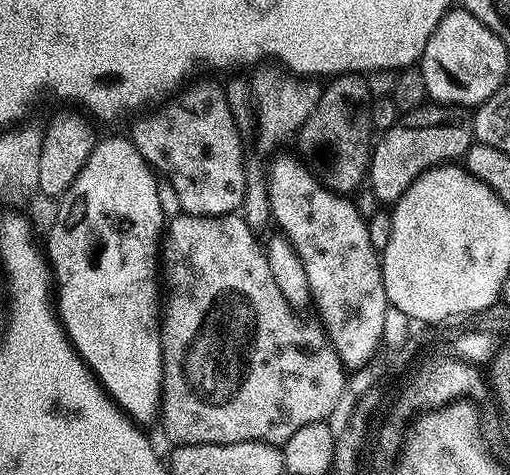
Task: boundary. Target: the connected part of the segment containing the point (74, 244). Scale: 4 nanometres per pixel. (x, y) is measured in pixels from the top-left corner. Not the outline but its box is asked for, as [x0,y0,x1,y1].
[46,137,166,424]

